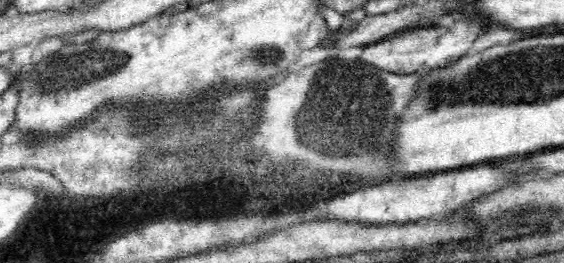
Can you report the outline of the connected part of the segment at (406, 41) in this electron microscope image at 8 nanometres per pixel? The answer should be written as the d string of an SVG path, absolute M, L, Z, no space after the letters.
M458 21L458 23L444 23L443 26L434 25L432 29L408 30L402 35L364 46L358 59L376 68L399 75L434 71L444 68L446 63L451 61L448 60L450 57L461 58L466 55L466 51L478 38L478 33L482 33L484 29L490 29L490 26L490 23L478 23L478 21Z

